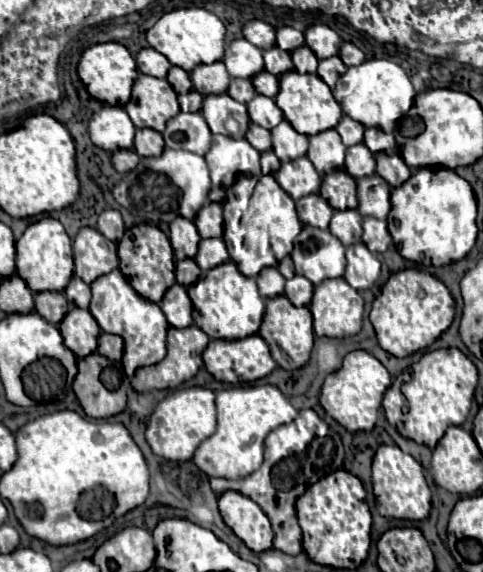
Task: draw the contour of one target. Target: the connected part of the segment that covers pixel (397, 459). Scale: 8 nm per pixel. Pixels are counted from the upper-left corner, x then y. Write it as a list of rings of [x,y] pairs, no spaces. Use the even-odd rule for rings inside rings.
[[[380,446],[372,462],[372,484],[376,508],[386,518],[424,520],[430,512],[430,488],[424,478],[424,468],[398,446]]]

